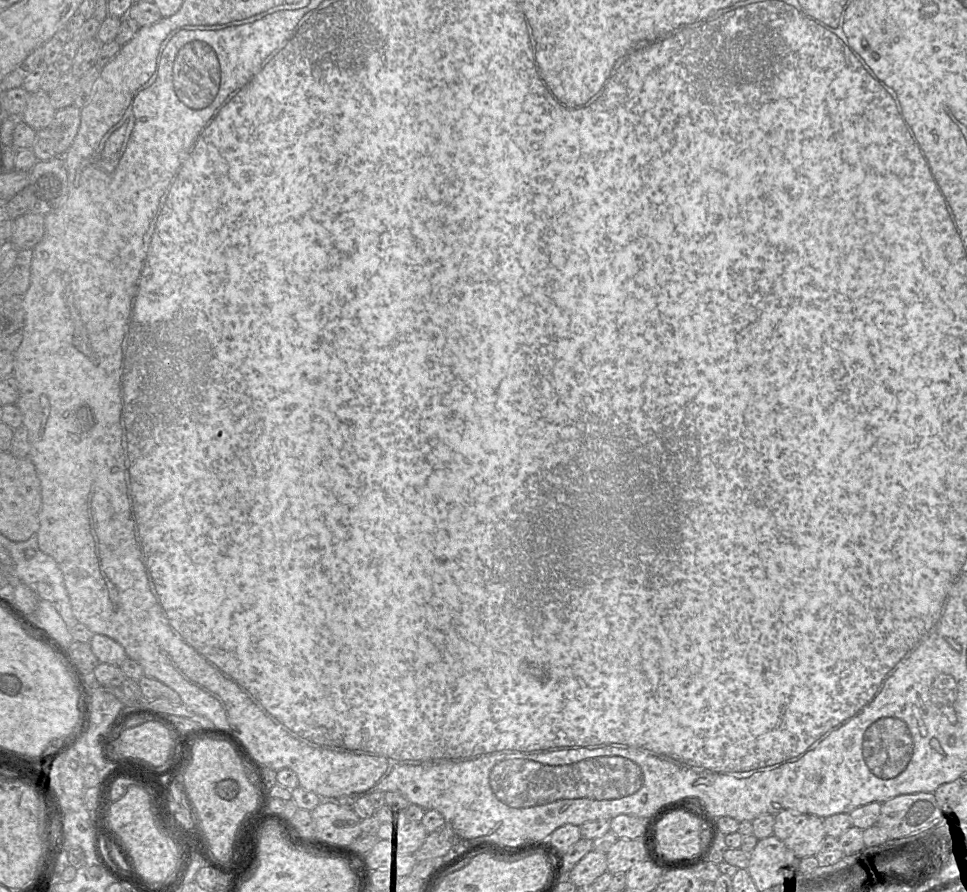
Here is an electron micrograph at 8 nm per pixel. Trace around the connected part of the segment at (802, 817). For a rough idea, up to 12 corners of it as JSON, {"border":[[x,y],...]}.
{"border":[[790,811],[773,834],[801,858],[816,856],[824,819]]}

